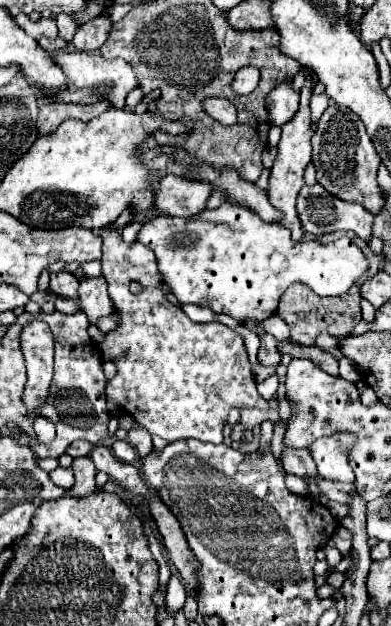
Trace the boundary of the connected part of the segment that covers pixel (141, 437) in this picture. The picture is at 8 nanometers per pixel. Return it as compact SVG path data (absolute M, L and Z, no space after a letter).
M133 427L133 429L127 433L127 441L129 441L131 447L139 453L139 457L145 457L145 455L153 449L151 435L149 435L149 431L145 431L143 427Z

